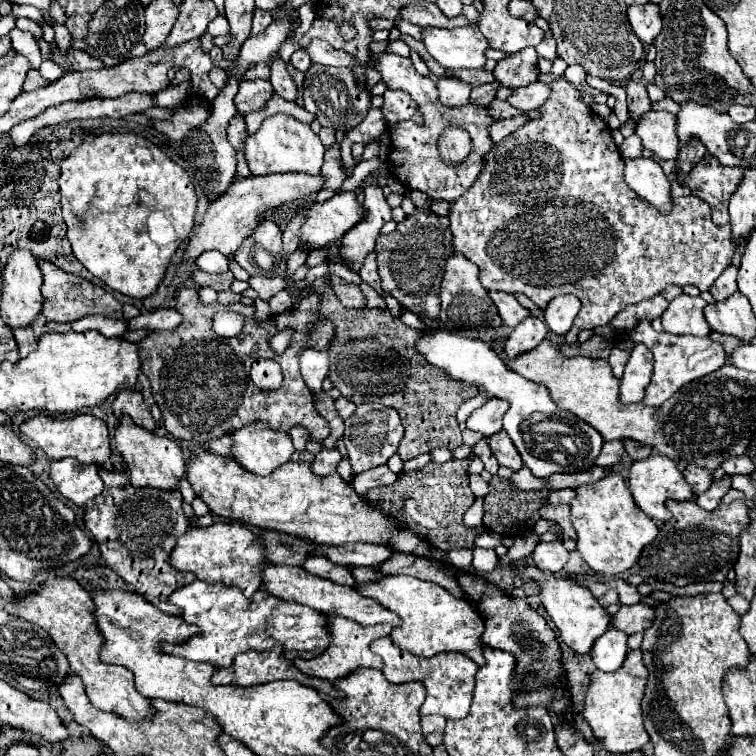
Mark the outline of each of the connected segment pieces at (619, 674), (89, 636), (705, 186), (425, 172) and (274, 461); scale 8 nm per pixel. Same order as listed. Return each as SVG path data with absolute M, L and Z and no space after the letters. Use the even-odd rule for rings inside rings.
M630 651L628 659L624 661L624 667L614 673L604 673L604 671L594 671L592 673L592 683L586 693L586 709L584 717L588 725L592 727L598 743L606 747L612 753L632 753L642 749L648 741L650 735L644 729L642 721L642 697L644 689L648 683L648 671L642 663L642 651Z
M52 577L46 581L46 585L30 593L24 599L16 599L8 603L6 611L14 617L20 617L24 621L30 621L34 625L40 625L44 631L50 633L56 647L66 655L70 669L82 679L86 687L86 695L90 703L106 713L114 713L128 723L138 721L150 721L154 715L154 707L146 697L142 697L134 687L134 675L132 671L116 665L106 665L100 661L100 649L104 645L104 637L100 633L100 627L96 623L96 607L92 603L92 597L88 591L84 591L72 577Z
M706 155L688 177L692 195L704 199L712 207L712 221L716 225L728 223L728 201L744 179L742 167L724 167L716 157Z
M380 53L374 55L378 59L378 71L382 73L382 81L390 89L404 89L410 93L410 97L418 103L422 115L424 115L424 125L416 125L412 121L400 121L396 125L390 125L390 139L392 139L392 153L388 155L388 171L408 189L418 189L426 193L430 199L442 199L448 203L454 203L460 199L472 183L478 179L482 171L484 157L492 151L494 143L490 139L488 127L494 123L486 107L480 105L464 105L464 107L446 107L438 99L438 89L434 87L434 81L430 77L424 77L416 73L412 61L409 57L400 57L394 53ZM450 125L462 127L470 133L472 139L472 151L470 155L456 165L444 163L440 157L440 151L436 149L436 141L440 139L442 131Z
M262 421L234 431L232 439L232 457L256 475L270 475L276 467L288 463L296 451L288 433L274 431Z

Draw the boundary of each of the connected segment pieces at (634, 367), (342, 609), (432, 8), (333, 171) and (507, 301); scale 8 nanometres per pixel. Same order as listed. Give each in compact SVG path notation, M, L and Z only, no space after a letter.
M638 343L632 353L630 353L630 361L626 365L624 377L622 377L622 385L620 385L620 399L622 403L640 403L646 395L646 387L650 385L652 379L652 353L648 351L648 347L644 347L642 343Z
M266 565L264 573L262 573L262 579L264 579L264 589L268 593L272 593L274 597L278 597L278 599L296 601L300 605L308 605L308 607L312 607L316 611L326 613L326 615L340 615L340 617L352 619L352 621L356 621L356 623L360 623L364 627L376 625L376 623L390 623L392 627L400 627L400 617L396 613L388 611L386 607L382 607L378 601L360 595L352 587L338 585L338 583L332 583L328 579L316 577L316 575L308 573L302 567L276 567L276 565Z
M412 3L410 7L404 7L400 17L414 23L414 25L420 25L420 27L452 29L452 27L468 25L464 15L460 15L456 19L448 19L446 15L442 15L442 11L436 7L436 3Z
M336 131L336 145L330 147L324 155L324 165L322 165L322 175L324 179L328 179L328 183L324 185L324 189L340 189L342 181L346 179L342 167L340 167L340 141L342 141L344 133Z
M490 291L490 297L492 297L492 301L496 303L502 321L504 321L508 327L516 327L520 321L524 321L526 317L530 317L530 311L524 309L524 307L516 301L514 295L508 295L508 293L502 293L502 291Z

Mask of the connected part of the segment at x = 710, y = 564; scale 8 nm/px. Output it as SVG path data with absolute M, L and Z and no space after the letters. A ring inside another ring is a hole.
M736 499L728 505L722 503L714 511L706 511L692 501L668 501L666 507L672 511L672 519L664 523L656 541L644 549L638 565L648 575L680 587L696 581L724 583L740 553L740 533L750 523L748 505L742 499Z

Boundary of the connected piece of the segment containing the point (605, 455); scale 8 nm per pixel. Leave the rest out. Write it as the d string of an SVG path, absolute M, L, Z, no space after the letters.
M606 441L604 447L602 447L600 457L596 459L596 465L612 467L612 465L616 465L622 459L622 455L624 455L624 443L622 441L616 441L616 443L608 443Z

